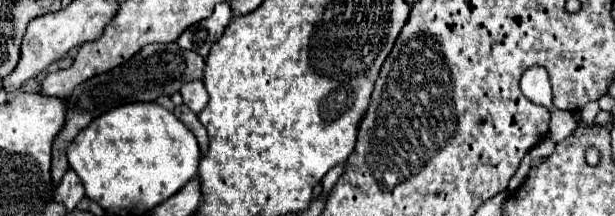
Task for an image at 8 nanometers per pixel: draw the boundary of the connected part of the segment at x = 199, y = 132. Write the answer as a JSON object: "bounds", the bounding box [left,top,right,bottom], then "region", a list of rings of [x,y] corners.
{"bounds":[174,105,208,155],"region":[[[180,105],[180,107],[176,107],[174,109],[174,115],[196,135],[196,139],[198,139],[198,145],[200,145],[200,153],[204,155],[206,151],[208,151],[208,135],[206,135],[206,129],[204,129],[204,125],[198,121],[198,117],[186,107],[186,105]]]}

